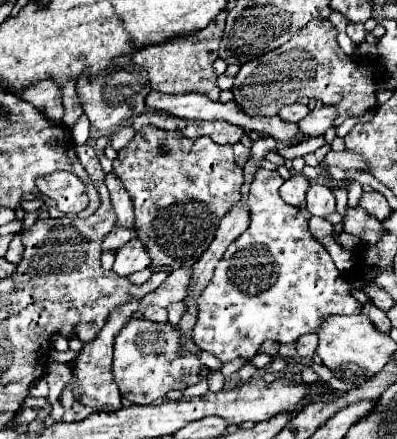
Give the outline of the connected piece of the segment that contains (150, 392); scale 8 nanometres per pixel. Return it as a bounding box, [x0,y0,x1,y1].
[114,319,202,405]

